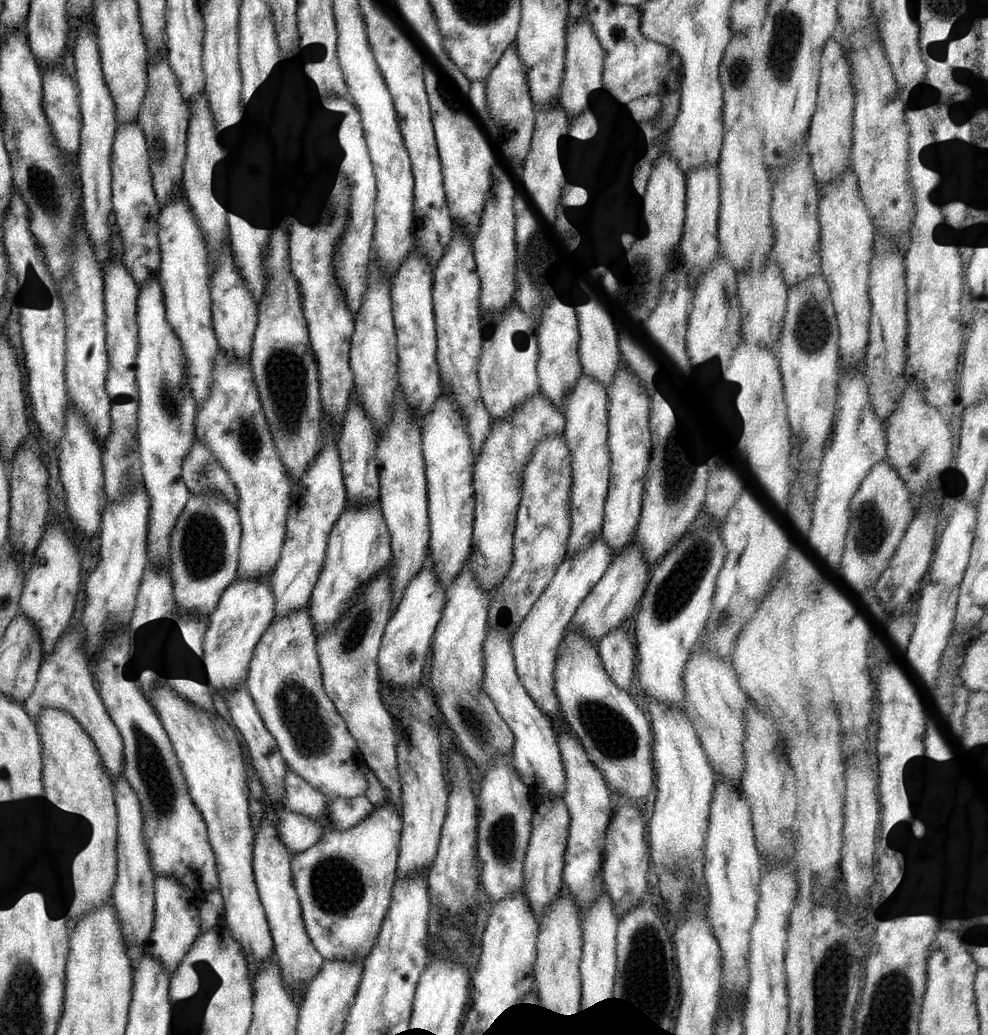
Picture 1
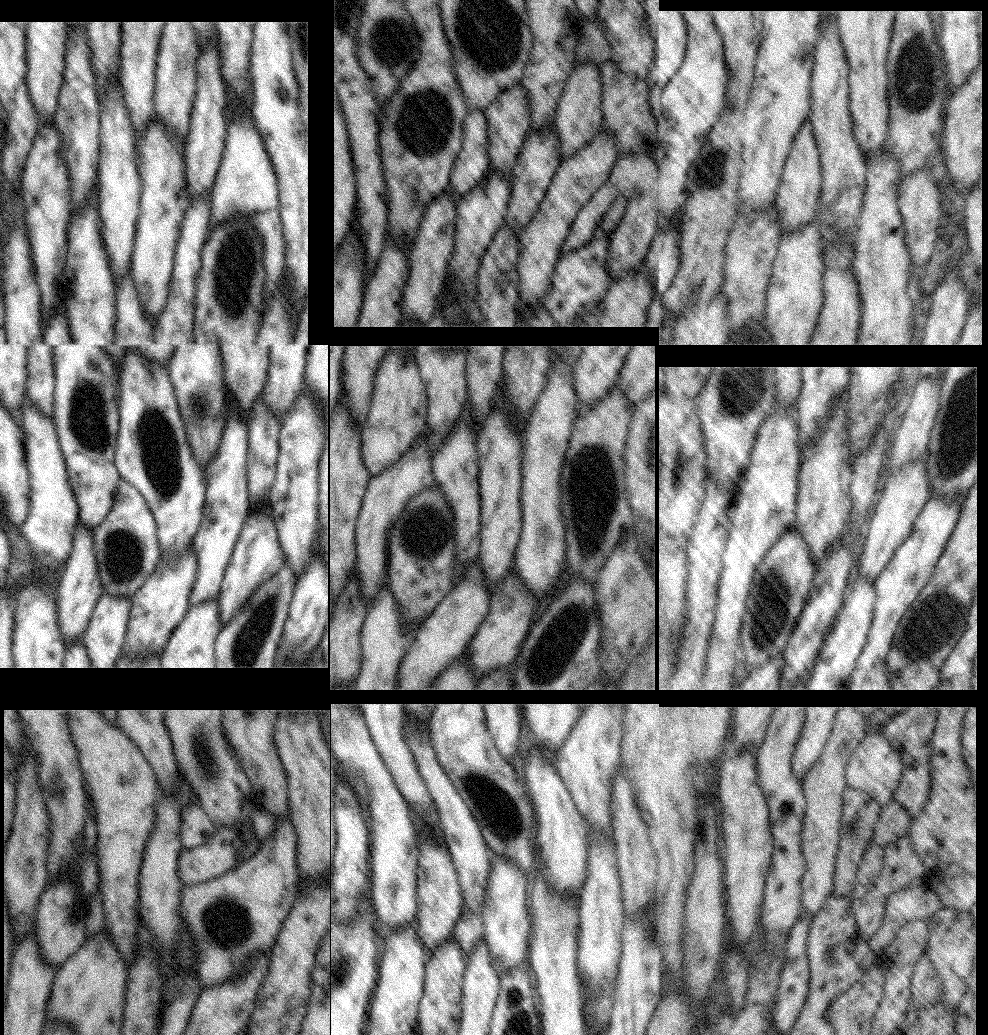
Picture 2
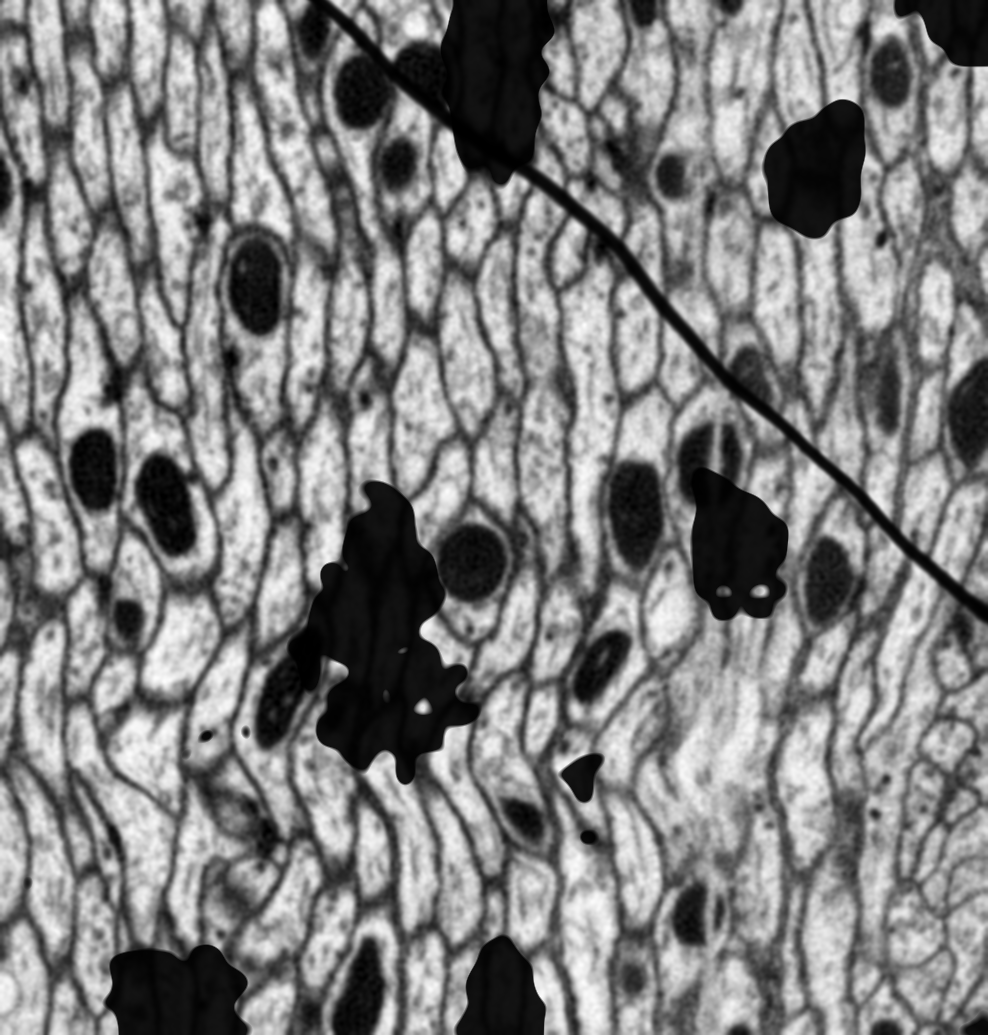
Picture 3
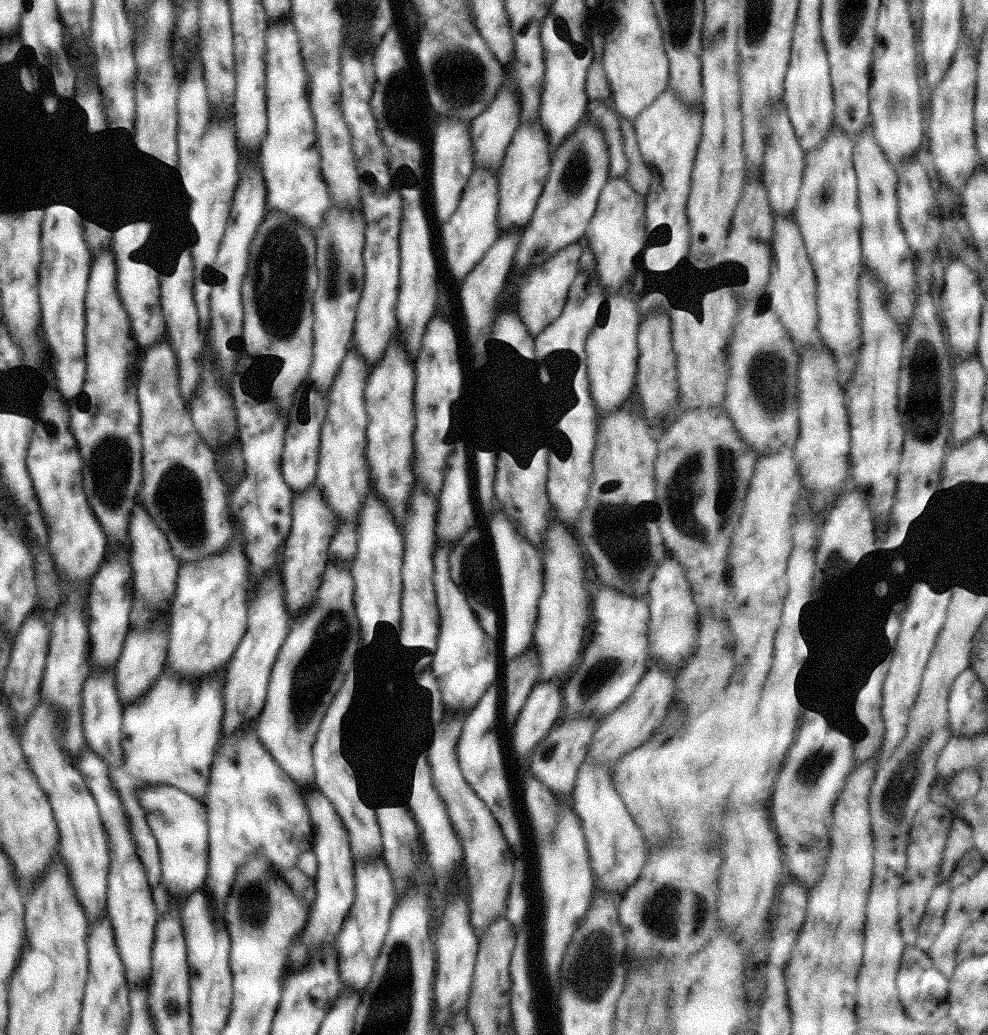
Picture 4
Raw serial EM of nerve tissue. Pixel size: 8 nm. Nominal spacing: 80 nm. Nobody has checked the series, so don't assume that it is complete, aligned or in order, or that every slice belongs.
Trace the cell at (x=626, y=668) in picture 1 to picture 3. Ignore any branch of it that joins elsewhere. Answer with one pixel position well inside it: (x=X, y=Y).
(x=542, y=711)

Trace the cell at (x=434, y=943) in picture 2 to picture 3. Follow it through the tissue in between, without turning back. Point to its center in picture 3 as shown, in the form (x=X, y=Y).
(x=460, y=904)

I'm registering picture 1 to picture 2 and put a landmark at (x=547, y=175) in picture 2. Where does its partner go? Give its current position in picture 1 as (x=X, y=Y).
(x=563, y=122)

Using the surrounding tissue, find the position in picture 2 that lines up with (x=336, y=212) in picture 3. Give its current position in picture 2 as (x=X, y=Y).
(x=353, y=153)

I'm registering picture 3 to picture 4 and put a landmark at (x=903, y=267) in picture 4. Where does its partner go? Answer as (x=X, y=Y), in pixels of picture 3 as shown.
(x=883, y=245)

